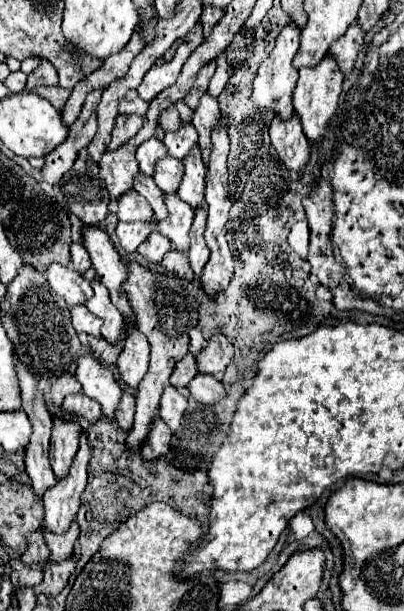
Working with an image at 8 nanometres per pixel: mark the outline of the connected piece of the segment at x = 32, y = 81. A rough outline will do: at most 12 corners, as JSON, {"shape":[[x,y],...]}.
{"shape":[[45,59],[27,77],[27,89],[55,85],[57,71]]}

